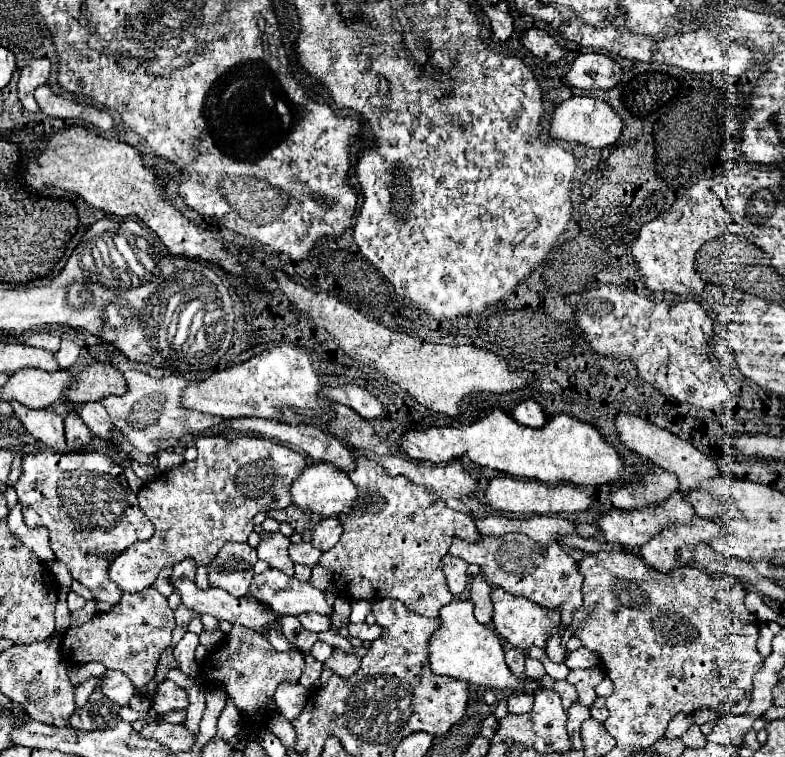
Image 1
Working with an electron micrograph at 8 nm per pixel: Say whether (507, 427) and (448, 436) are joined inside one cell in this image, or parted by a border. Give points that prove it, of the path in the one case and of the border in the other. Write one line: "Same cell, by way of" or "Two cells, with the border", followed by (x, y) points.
Same cell, by way of (478, 436)

